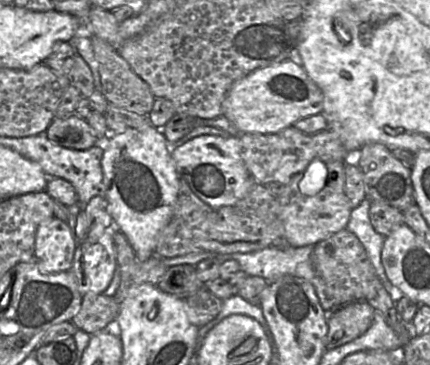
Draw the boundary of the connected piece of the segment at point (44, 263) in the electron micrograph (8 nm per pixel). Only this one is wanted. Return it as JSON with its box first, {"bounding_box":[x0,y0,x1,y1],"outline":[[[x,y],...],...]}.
{"bounding_box":[34,216,78,273],"outline":[[[53,216],[40,223],[34,249],[34,259],[40,271],[57,273],[71,270],[78,244],[68,222]]]}

